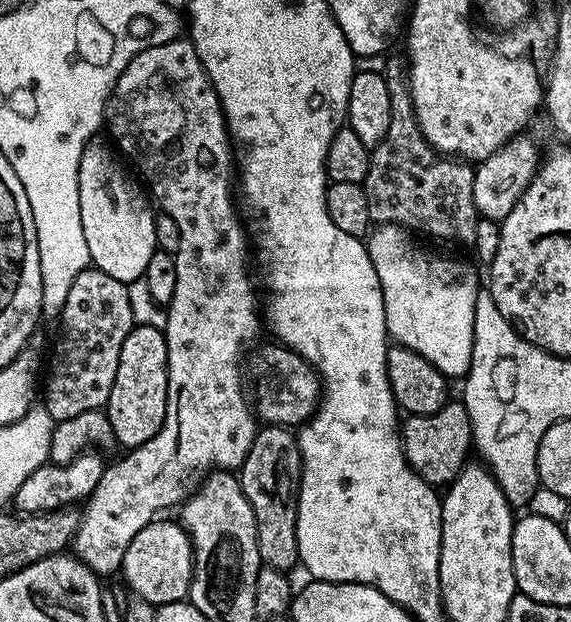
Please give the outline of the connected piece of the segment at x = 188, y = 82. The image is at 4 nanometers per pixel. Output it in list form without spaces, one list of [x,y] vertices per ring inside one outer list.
[[[177,37],[163,43],[157,47],[148,47],[145,51],[140,51],[128,62],[124,72],[116,78],[115,85],[112,86],[112,93],[104,105],[104,123],[106,131],[112,134],[111,142],[125,156],[132,158],[132,163],[138,170],[144,174],[144,179],[148,182],[147,190],[151,198],[157,203],[160,202],[159,210],[165,215],[174,217],[178,224],[178,233],[182,233],[182,241],[178,241],[178,249],[174,253],[176,261],[176,280],[174,281],[174,293],[172,299],[166,304],[168,323],[163,329],[168,346],[168,404],[166,405],[166,417],[162,429],[150,441],[146,441],[140,447],[131,448],[127,452],[125,459],[120,459],[117,463],[109,462],[102,473],[102,481],[98,481],[96,488],[92,490],[86,502],[82,507],[80,517],[80,528],[75,539],[72,540],[70,547],[76,558],[89,567],[97,577],[112,575],[121,570],[124,566],[126,549],[130,549],[130,541],[138,537],[138,533],[148,523],[153,522],[161,514],[163,507],[179,508],[184,500],[200,486],[202,480],[213,471],[232,471],[239,469],[244,464],[244,459],[250,453],[250,445],[254,441],[258,430],[258,419],[254,414],[253,404],[250,399],[244,396],[244,379],[242,374],[242,364],[245,362],[244,350],[256,339],[256,334],[262,327],[262,299],[256,296],[256,287],[252,284],[252,275],[248,272],[248,255],[250,259],[250,239],[244,236],[244,227],[240,224],[241,212],[238,210],[237,200],[234,198],[234,152],[232,150],[232,140],[228,138],[228,126],[224,120],[224,110],[220,104],[218,93],[198,57],[196,47],[191,41],[184,37]]]

